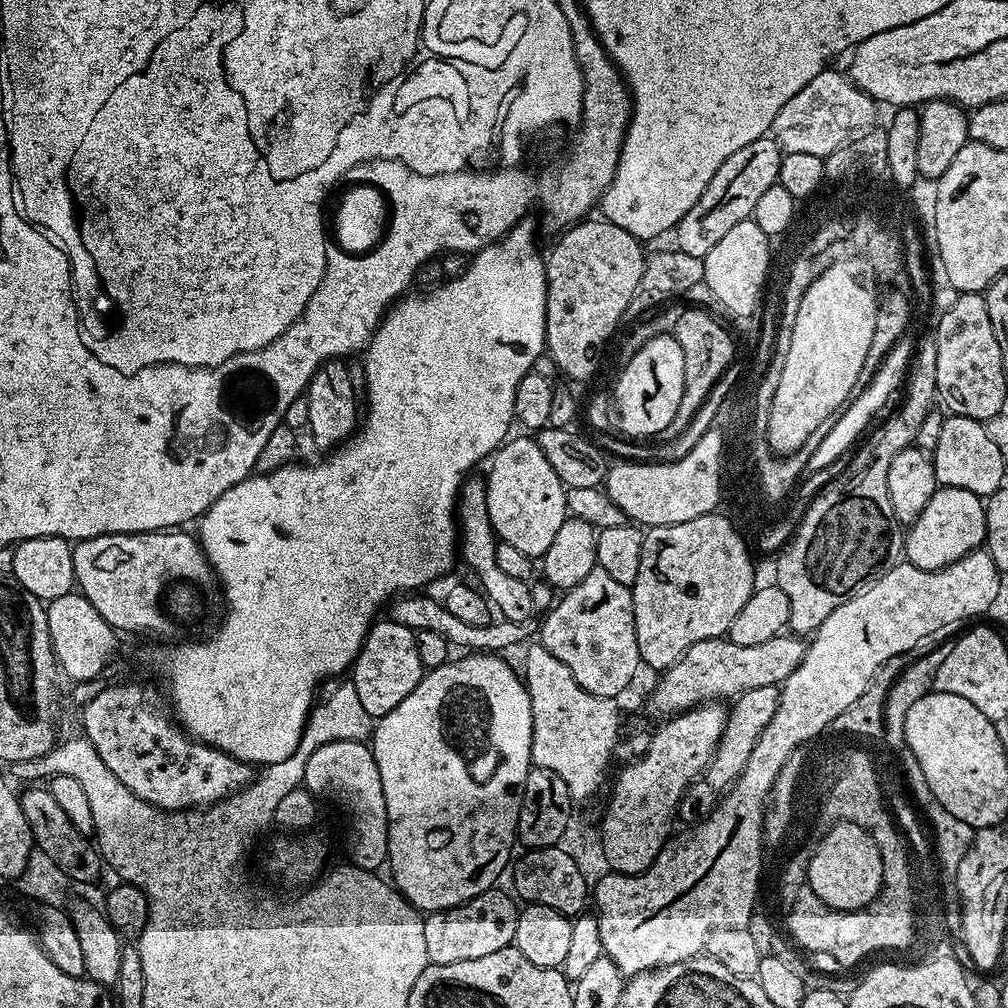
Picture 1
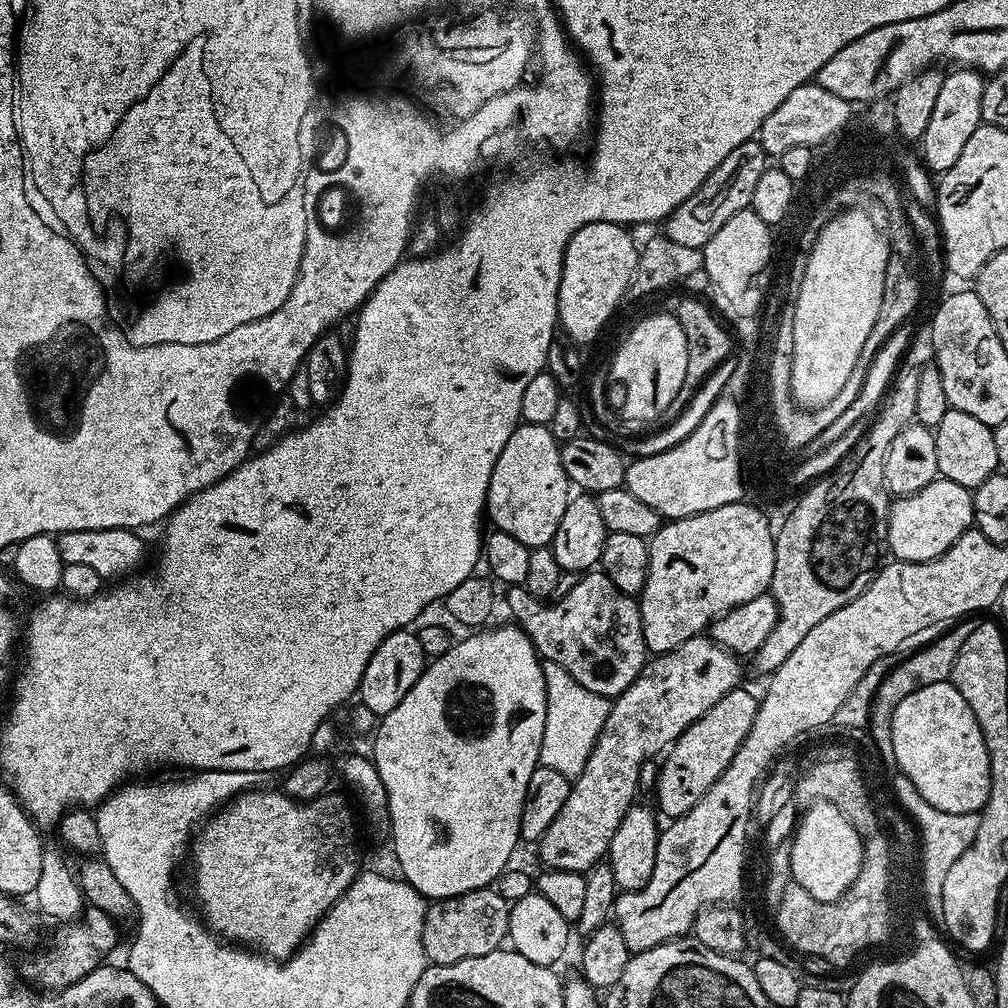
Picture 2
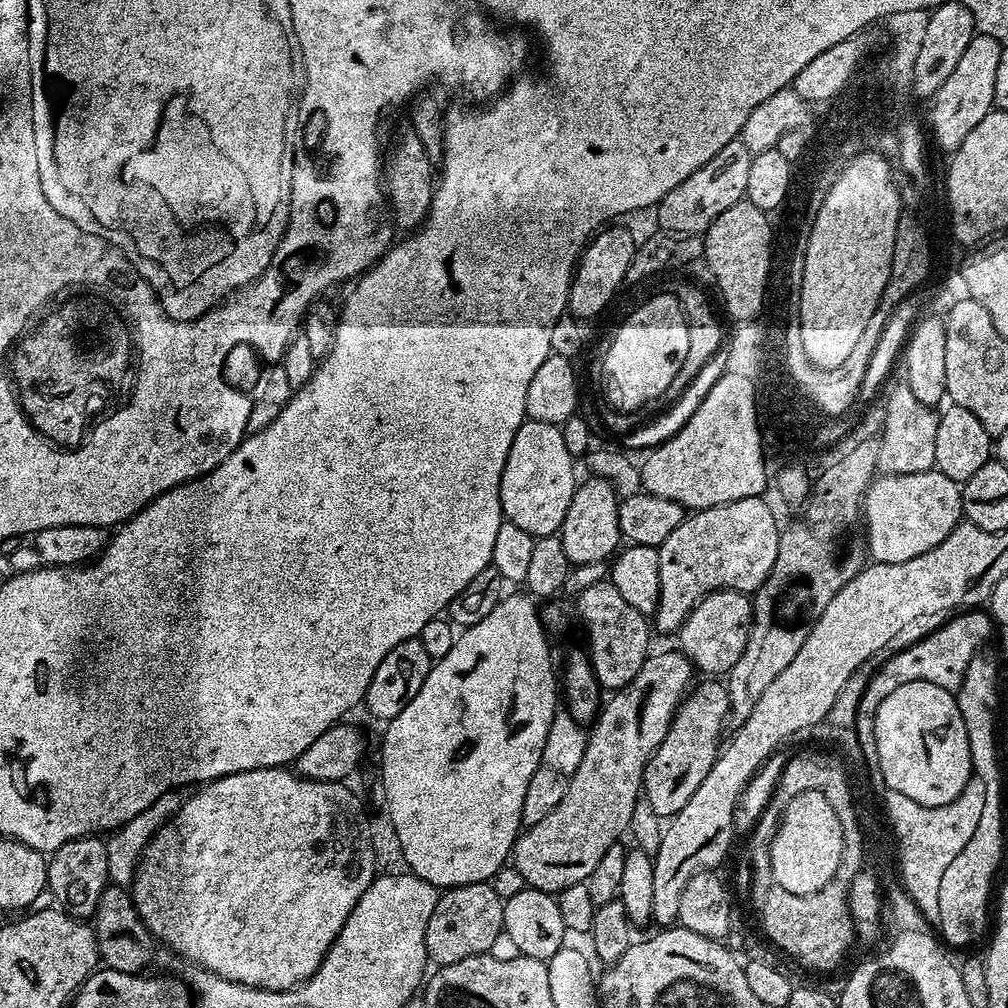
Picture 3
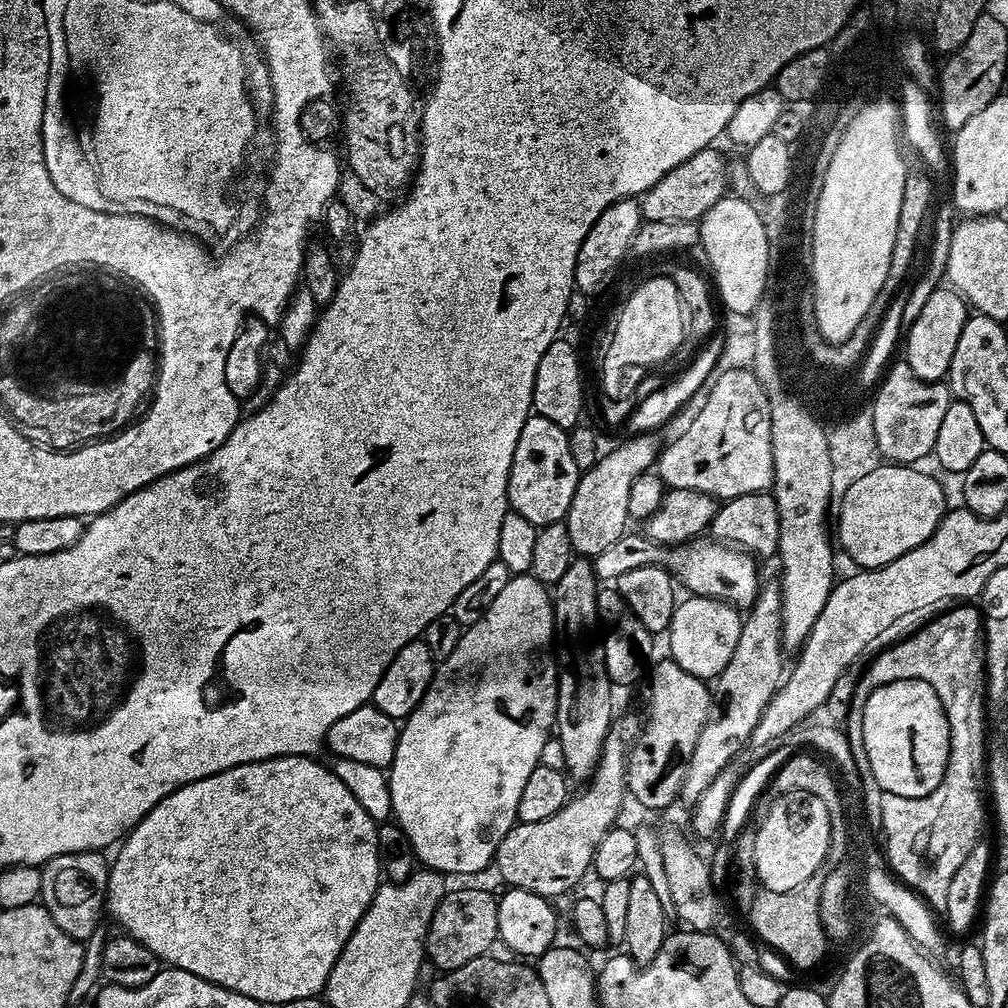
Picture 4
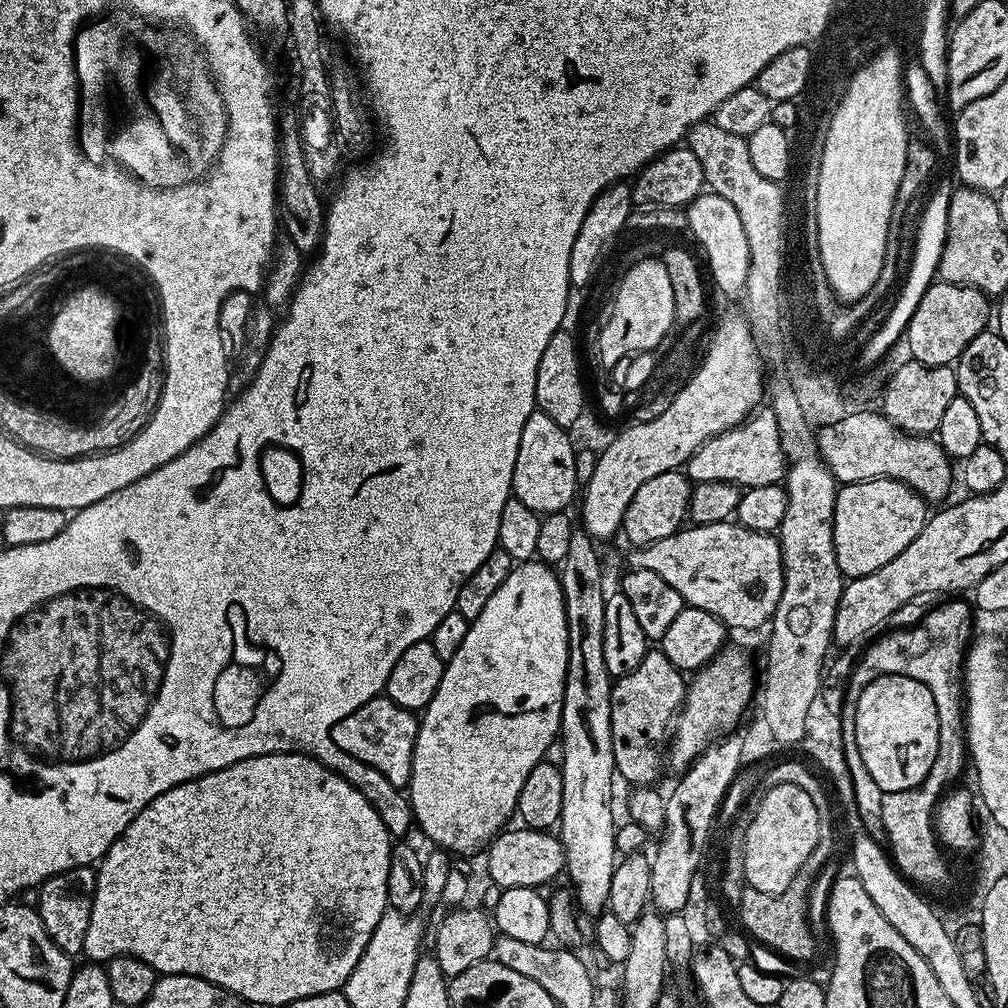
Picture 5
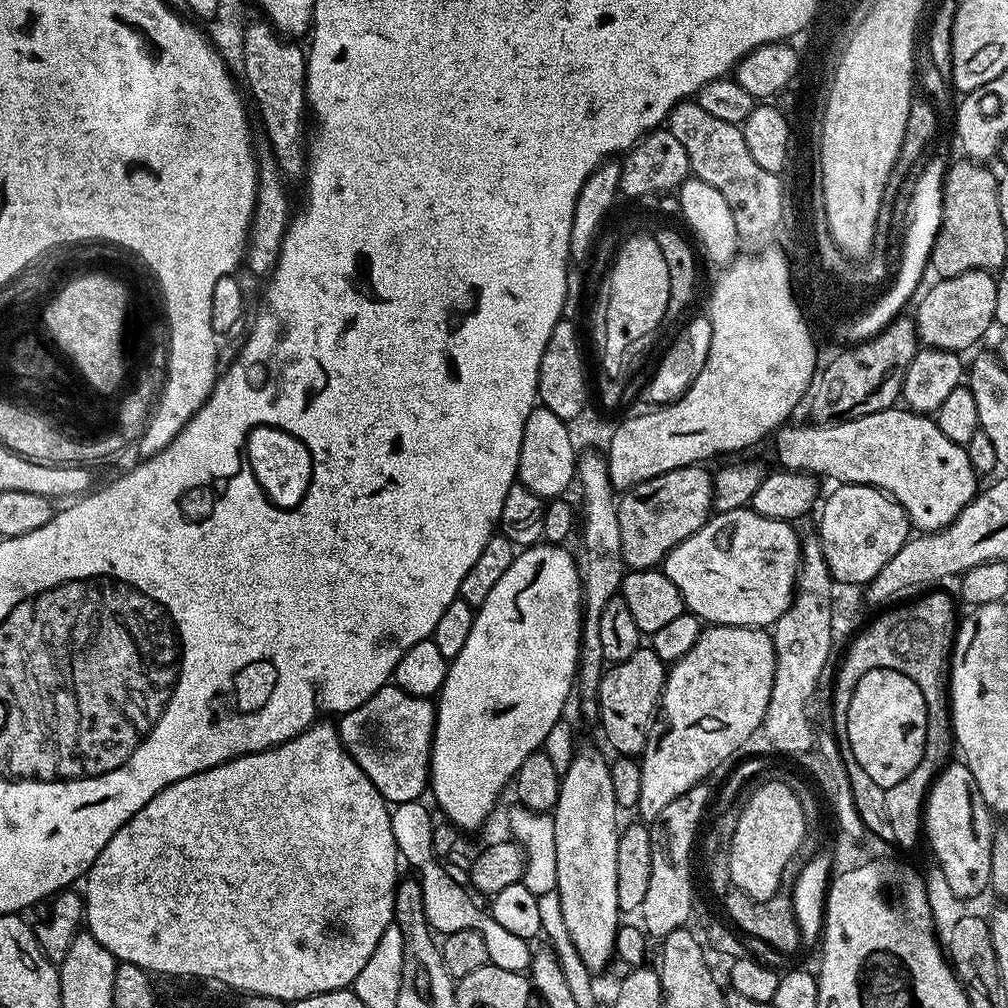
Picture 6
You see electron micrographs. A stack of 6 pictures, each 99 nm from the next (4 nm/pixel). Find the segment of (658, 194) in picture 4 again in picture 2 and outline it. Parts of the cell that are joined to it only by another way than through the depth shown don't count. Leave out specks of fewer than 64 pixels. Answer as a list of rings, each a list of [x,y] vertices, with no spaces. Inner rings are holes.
[[[753,138],[742,142],[742,146],[734,146],[734,150],[730,150],[730,154],[726,154],[726,158],[722,158],[722,162],[709,174],[706,182],[702,182],[702,186],[698,186],[698,190],[694,190],[694,194],[690,194],[690,198],[686,198],[686,202],[682,202],[682,206],[675,208],[663,221],[662,235],[670,238],[670,242],[703,250],[710,238],[714,238],[714,234],[734,218],[734,214],[751,205],[754,186],[758,186],[758,178],[762,178],[769,164],[770,157],[759,139]]]

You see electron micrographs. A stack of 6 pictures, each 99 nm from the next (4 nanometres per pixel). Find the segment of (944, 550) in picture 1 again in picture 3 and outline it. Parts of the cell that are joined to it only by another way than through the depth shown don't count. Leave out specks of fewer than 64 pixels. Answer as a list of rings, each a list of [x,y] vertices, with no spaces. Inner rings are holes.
[[[938,470],[905,476],[881,475],[873,479],[864,496],[864,530],[868,538],[869,557],[878,564],[906,562],[938,546],[938,542],[945,540],[956,529],[957,524],[961,523],[960,489],[961,485],[957,481],[946,478],[946,474]]]

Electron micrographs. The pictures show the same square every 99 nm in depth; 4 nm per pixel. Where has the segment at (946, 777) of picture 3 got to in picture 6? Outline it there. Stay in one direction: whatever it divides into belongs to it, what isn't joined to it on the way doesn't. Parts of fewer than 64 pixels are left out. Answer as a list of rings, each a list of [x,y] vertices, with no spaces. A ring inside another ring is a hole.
[[[884,669],[869,673],[856,688],[852,712],[848,715],[848,732],[852,732],[852,748],[860,756],[860,764],[869,774],[882,776],[888,782],[900,780],[916,760],[920,760],[920,744],[924,744],[927,704],[922,692],[916,692],[912,678],[898,670]]]

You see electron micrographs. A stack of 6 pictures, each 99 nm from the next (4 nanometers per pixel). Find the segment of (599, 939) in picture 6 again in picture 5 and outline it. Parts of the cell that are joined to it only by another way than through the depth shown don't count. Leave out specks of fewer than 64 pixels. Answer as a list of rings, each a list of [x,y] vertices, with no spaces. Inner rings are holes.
[[[576,526],[573,533],[570,534],[570,546],[566,553],[566,558],[558,566],[558,575],[560,577],[560,589],[564,599],[564,609],[566,610],[566,630],[568,631],[568,661],[566,662],[566,682],[564,683],[564,697],[562,698],[562,718],[560,719],[560,735],[558,743],[564,747],[565,760],[560,766],[562,774],[562,814],[558,825],[558,835],[560,843],[564,845],[564,863],[566,865],[566,876],[569,876],[571,887],[574,889],[574,900],[581,909],[584,908],[591,914],[599,914],[605,911],[608,895],[610,894],[610,878],[612,872],[616,869],[618,863],[618,853],[616,850],[616,830],[618,820],[612,817],[612,776],[617,775],[616,763],[614,762],[614,750],[610,742],[610,694],[612,693],[613,677],[608,675],[606,670],[606,658],[602,654],[602,638],[604,637],[604,615],[606,614],[606,591],[604,592],[604,564],[600,561],[600,552],[597,541],[583,528]]]

